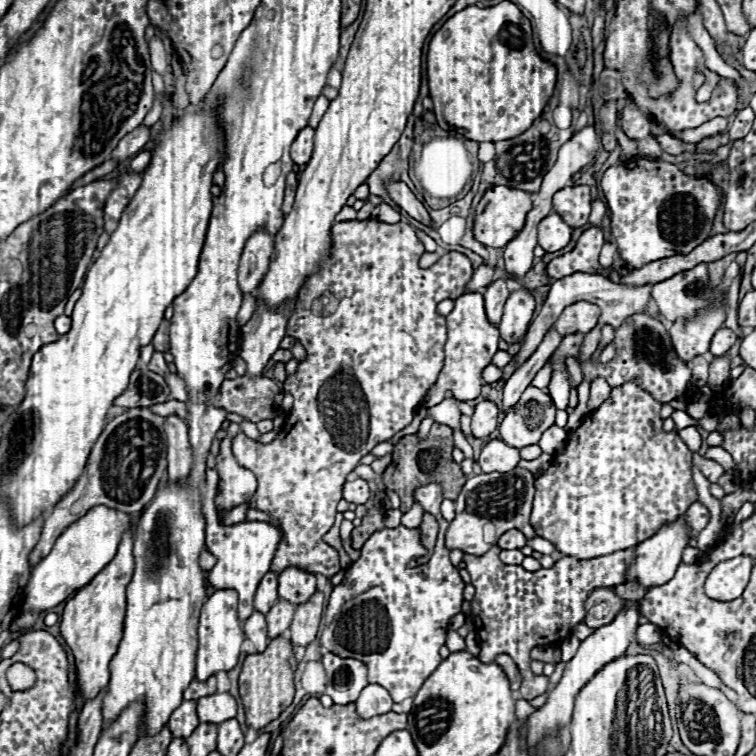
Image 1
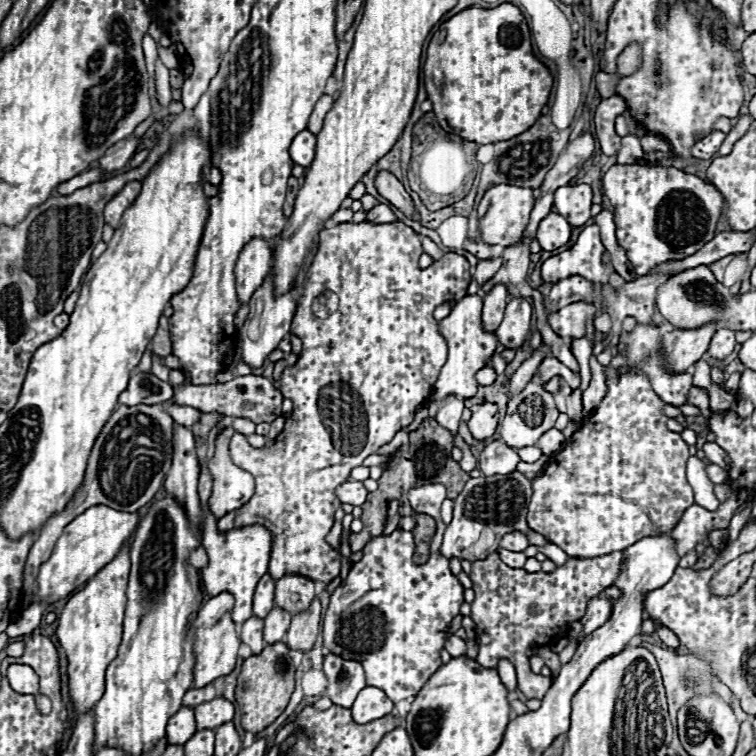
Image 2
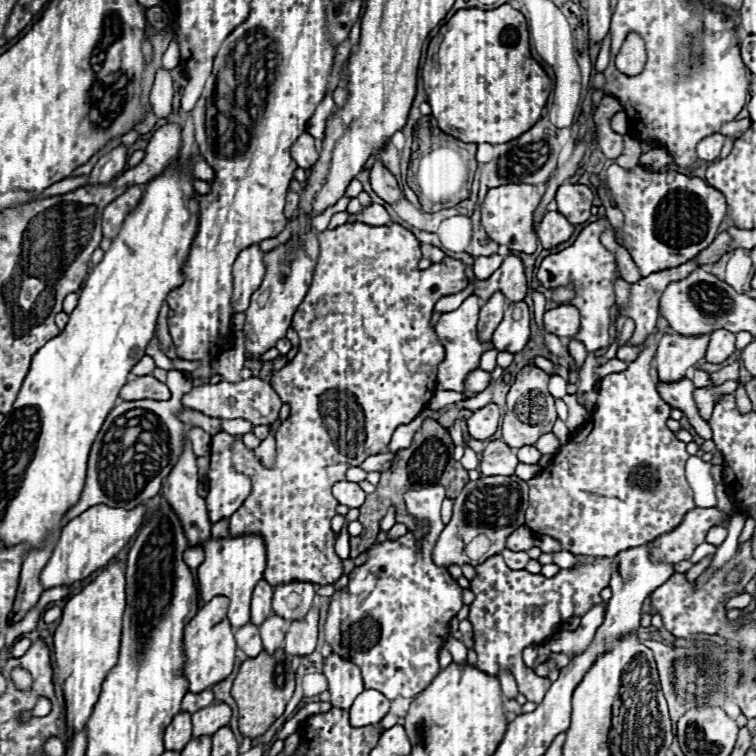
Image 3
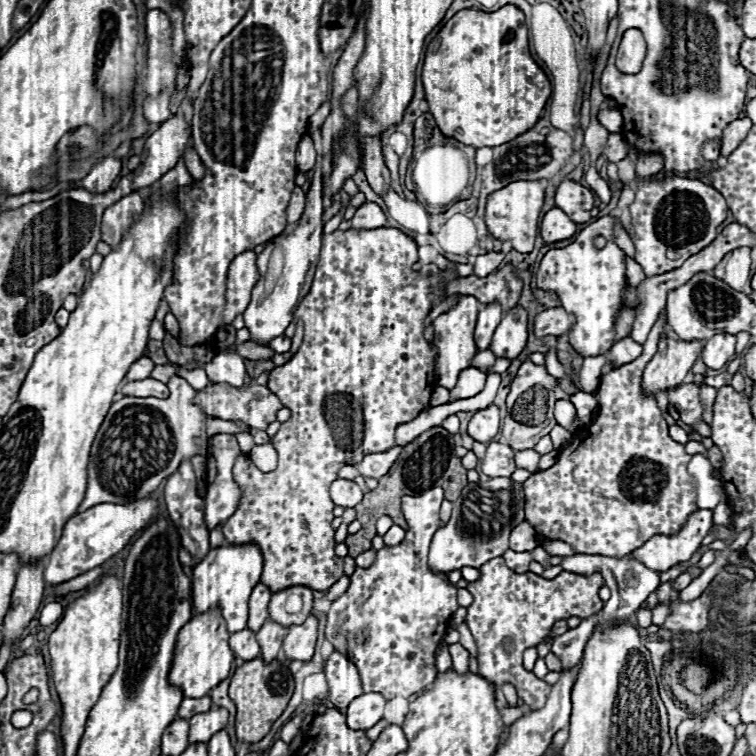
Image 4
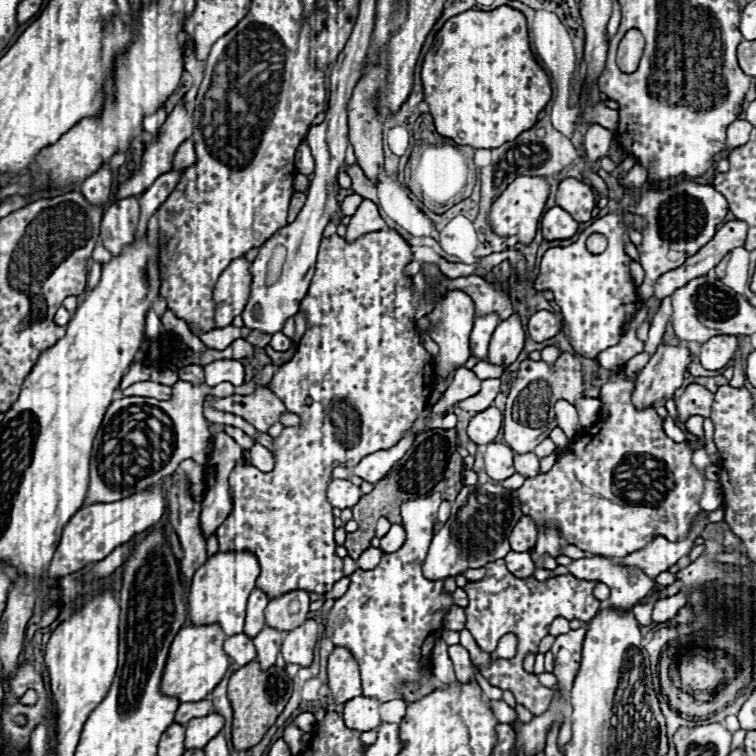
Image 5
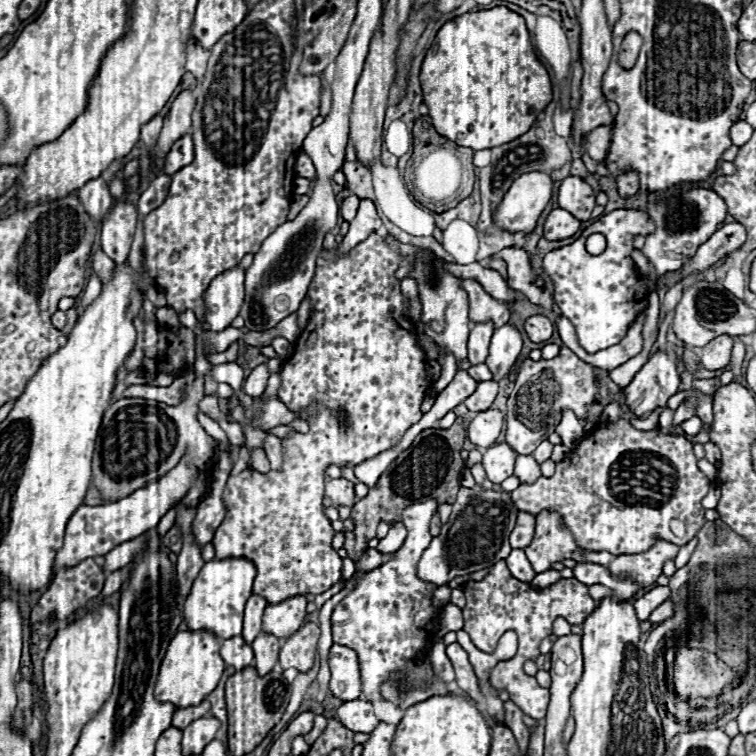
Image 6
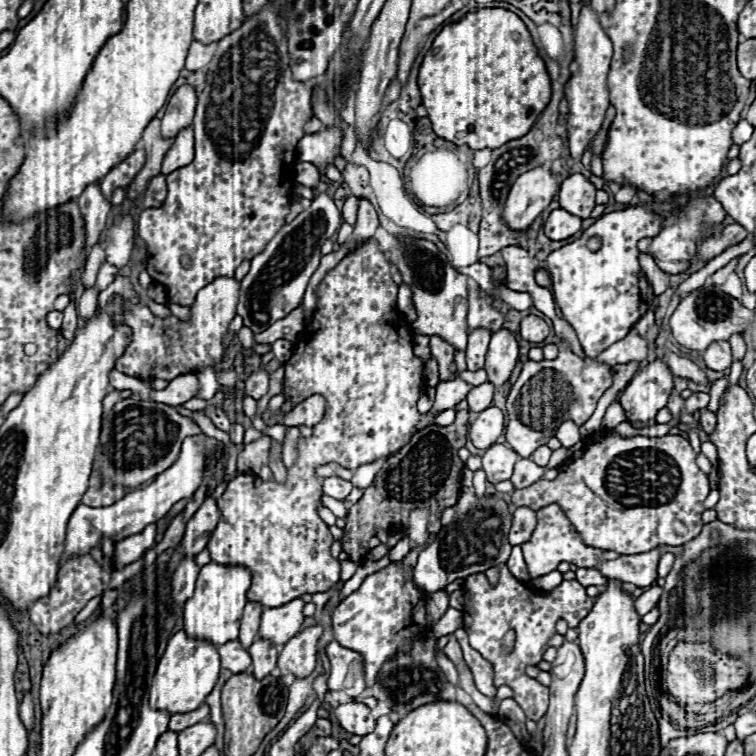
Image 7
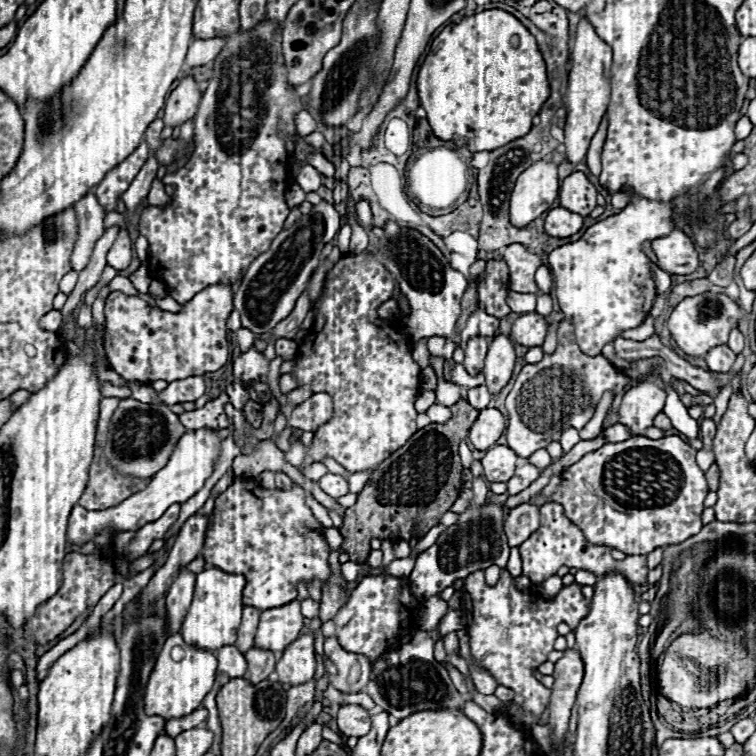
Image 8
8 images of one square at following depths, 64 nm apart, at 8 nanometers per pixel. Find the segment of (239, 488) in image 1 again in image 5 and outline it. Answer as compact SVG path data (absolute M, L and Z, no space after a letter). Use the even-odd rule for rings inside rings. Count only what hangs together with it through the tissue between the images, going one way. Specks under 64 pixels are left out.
M220 432L214 436L214 448L206 462L206 494L202 500L200 526L204 536L216 532L216 528L228 518L234 504L230 502L228 476L236 462L242 458L242 448L232 436Z

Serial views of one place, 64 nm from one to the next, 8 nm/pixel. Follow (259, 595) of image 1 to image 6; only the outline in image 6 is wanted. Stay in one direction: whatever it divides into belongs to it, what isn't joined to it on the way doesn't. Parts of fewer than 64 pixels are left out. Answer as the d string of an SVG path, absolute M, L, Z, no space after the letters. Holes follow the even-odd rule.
M252 594L246 602L246 610L244 610L244 630L242 630L242 636L244 640L250 644L260 632L262 632L262 614L264 614L264 608L268 606L268 602L258 596L258 594Z

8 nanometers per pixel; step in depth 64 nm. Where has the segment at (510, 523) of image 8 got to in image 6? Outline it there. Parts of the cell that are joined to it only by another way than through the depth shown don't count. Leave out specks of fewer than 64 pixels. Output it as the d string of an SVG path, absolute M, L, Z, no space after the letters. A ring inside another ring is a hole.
M518 512L516 528L514 528L512 534L510 534L510 544L512 544L512 548L524 550L526 546L530 546L532 538L534 538L534 526L536 526L536 520L534 520L532 514L528 514L528 512Z

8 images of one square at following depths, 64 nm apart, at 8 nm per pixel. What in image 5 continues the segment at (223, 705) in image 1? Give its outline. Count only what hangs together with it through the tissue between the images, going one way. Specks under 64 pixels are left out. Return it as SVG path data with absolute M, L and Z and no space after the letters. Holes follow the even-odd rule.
M210 712L202 718L192 718L186 726L186 750L204 748L224 726L224 716Z

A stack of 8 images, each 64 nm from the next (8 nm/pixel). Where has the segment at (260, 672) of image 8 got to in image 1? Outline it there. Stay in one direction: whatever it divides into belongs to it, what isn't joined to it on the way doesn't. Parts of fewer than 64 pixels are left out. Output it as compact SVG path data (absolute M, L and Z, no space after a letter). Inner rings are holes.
M278 600L270 612L266 614L266 622L268 622L268 636L270 638L276 638L276 636L282 636L288 628L290 628L290 622L292 622L292 616L294 616L294 604L290 602L282 602Z

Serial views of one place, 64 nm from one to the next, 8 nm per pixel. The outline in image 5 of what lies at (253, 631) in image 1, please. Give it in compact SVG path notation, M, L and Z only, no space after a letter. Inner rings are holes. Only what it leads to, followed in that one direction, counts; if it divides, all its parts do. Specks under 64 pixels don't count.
M234 634L234 636L226 638L224 652L238 666L244 666L244 664L248 664L248 662L252 662L256 658L256 646L254 646L252 638L248 638L246 634Z

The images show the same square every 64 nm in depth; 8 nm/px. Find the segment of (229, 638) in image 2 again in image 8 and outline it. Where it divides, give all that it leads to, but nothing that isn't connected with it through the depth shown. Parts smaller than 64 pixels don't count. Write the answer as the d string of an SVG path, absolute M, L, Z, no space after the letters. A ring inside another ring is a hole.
M182 634L170 636L156 660L156 666L146 686L144 694L146 714L158 714L170 720L194 712L202 704L204 696L210 692L216 678L216 670L218 670L218 658L214 652L186 644Z

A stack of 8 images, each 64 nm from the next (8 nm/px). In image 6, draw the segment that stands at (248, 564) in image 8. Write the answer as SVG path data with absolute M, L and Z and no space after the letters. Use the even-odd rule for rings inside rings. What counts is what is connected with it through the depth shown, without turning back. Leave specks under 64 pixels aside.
M370 234L344 254L338 254L336 246L320 252L316 276L308 290L312 314L308 326L296 340L296 352L280 370L278 388L278 398L294 412L302 412L314 402L318 402L320 408L308 418L310 430L306 434L290 432L282 438L280 470L262 474L254 468L246 468L228 478L224 492L226 518L212 540L216 558L244 556L252 560L256 566L252 592L264 596L268 604L278 604L296 594L322 594L342 580L342 558L332 548L334 530L330 518L324 514L322 486L326 484L326 468L332 464L358 466L396 446L404 432L422 418L420 404L432 384L426 374L426 354L418 346L418 334L408 318L406 298L396 278L400 262L400 248L392 248L386 238L378 234Z

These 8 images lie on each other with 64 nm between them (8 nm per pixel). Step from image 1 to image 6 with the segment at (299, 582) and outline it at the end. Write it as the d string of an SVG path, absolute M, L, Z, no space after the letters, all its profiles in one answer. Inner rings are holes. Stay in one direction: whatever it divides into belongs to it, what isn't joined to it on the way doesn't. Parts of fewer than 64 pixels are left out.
M294 596L286 598L286 602L268 604L264 610L264 630L278 638L288 638L294 634L306 618L306 598Z

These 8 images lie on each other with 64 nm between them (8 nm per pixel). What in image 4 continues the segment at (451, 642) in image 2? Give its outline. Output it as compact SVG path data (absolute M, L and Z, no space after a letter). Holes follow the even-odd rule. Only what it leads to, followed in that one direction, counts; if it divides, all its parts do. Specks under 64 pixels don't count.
M450 644L448 646L448 650L450 650L450 654L452 654L452 660L454 660L454 670L456 672L460 672L460 674L464 674L464 672L468 672L468 650L462 646L462 644Z

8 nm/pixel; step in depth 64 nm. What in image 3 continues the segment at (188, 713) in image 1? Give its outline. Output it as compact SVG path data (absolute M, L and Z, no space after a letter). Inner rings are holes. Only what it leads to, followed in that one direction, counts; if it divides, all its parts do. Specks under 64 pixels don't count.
M178 712L172 722L166 726L166 734L164 734L164 746L166 750L182 750L192 738L190 738L190 730L192 730L192 722L190 722L190 714L186 712Z

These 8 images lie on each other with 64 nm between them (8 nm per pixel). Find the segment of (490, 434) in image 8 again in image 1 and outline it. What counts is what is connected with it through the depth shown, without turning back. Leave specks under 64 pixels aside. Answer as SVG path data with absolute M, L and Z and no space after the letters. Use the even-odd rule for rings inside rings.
M484 400L484 402L476 404L476 412L472 416L472 434L476 438L484 438L484 436L492 434L498 426L496 418L498 418L498 408L494 402Z

